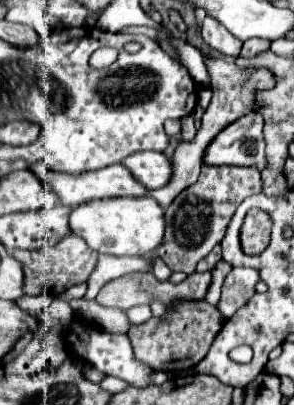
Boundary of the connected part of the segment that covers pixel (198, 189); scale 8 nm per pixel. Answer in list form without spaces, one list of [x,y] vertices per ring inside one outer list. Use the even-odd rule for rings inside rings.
[[[203,167],[199,181],[179,193],[179,197],[165,209],[167,227],[157,255],[171,271],[193,273],[195,265],[223,239],[231,215],[241,205],[241,201],[261,191],[261,173],[255,167]]]

